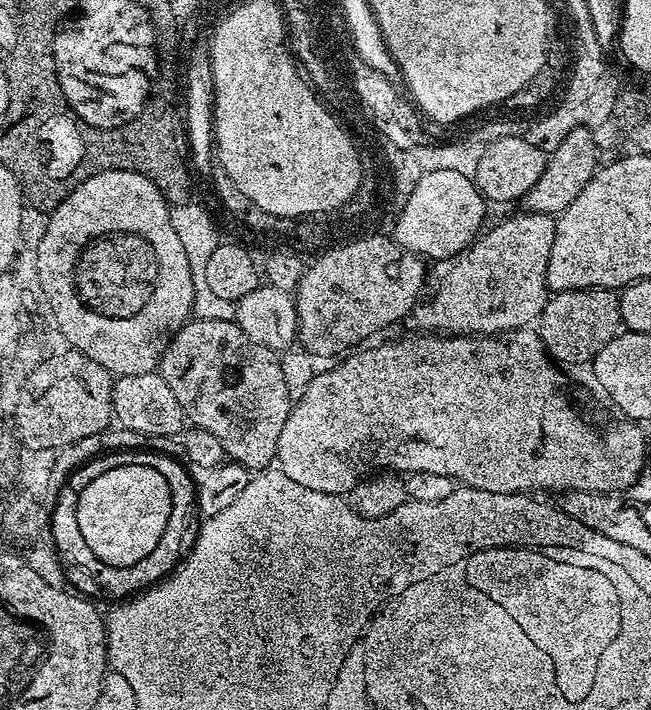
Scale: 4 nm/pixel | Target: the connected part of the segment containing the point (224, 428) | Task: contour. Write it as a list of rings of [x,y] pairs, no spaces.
[[[192,318],[172,336],[172,341],[160,356],[158,371],[162,378],[166,378],[166,386],[170,386],[174,398],[178,398],[185,417],[195,427],[210,430],[210,434],[222,442],[224,455],[231,463],[241,464],[249,470],[263,470],[275,461],[278,438],[282,434],[282,426],[286,426],[293,401],[286,378],[282,378],[280,357],[273,348],[262,346],[262,342],[254,342],[250,334],[236,325],[235,319],[220,321]]]

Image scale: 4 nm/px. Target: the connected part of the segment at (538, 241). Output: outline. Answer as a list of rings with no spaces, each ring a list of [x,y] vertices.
[[[520,210],[517,216],[508,216],[505,220],[497,222],[488,232],[483,231],[470,244],[467,250],[460,253],[448,265],[442,280],[439,282],[434,297],[430,300],[418,302],[405,317],[405,325],[409,325],[411,331],[422,334],[447,334],[447,335],[499,335],[501,332],[516,331],[517,328],[525,328],[533,325],[539,318],[545,304],[550,297],[550,289],[546,282],[546,266],[549,265],[550,246],[554,240],[554,230],[556,229],[556,216],[547,216],[541,212],[530,212]]]

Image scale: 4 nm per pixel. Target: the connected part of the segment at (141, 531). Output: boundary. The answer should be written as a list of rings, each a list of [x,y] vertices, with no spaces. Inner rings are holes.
[[[121,466],[107,471],[79,494],[78,530],[82,530],[86,546],[111,568],[129,568],[134,562],[142,562],[168,530],[170,510],[166,506],[166,489],[150,466]]]

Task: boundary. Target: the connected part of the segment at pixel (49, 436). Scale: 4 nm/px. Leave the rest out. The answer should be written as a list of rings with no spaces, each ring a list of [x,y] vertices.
[[[61,350],[45,358],[30,374],[14,415],[16,436],[25,449],[59,450],[78,438],[99,436],[113,423],[112,386],[114,377],[94,358],[75,350]]]

